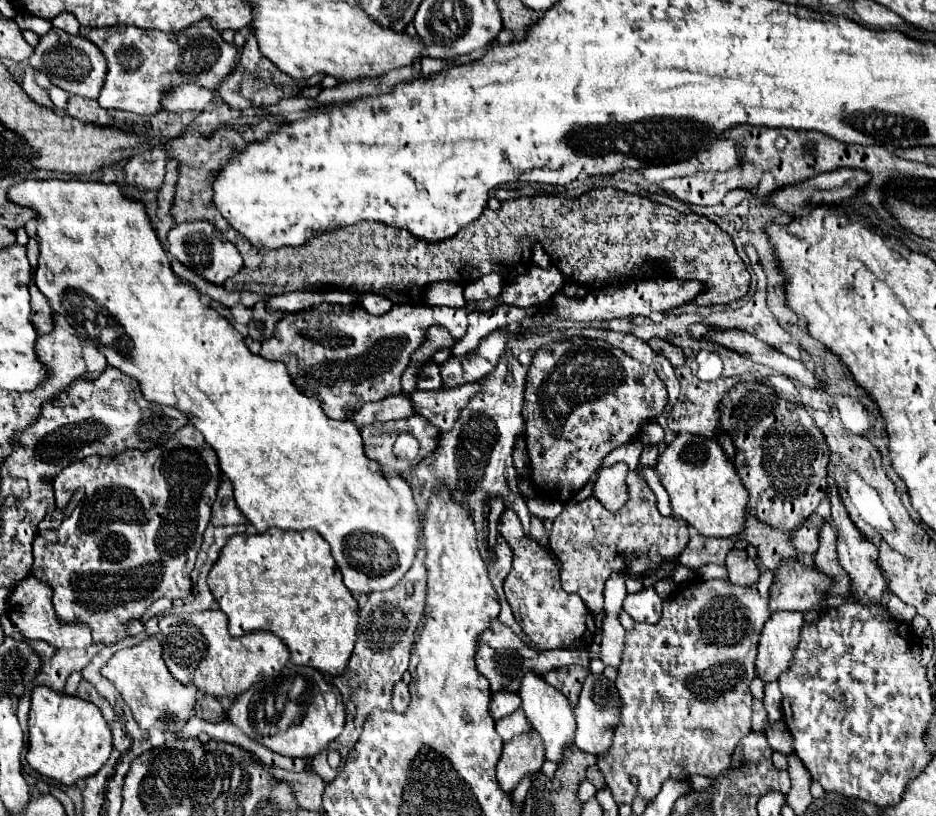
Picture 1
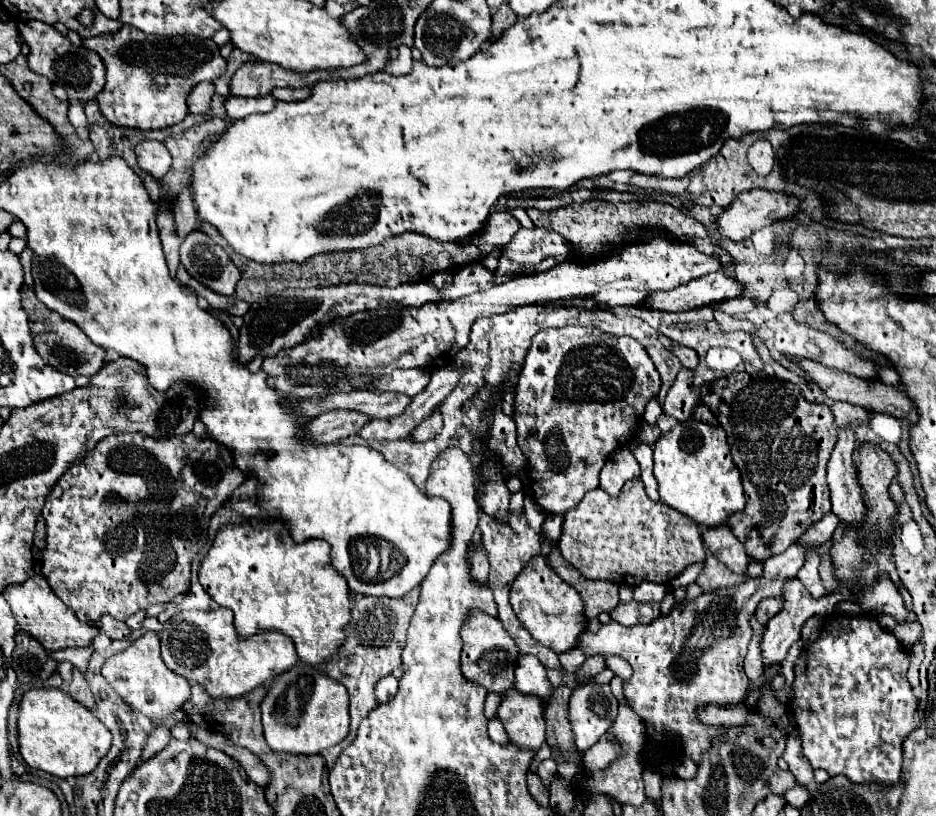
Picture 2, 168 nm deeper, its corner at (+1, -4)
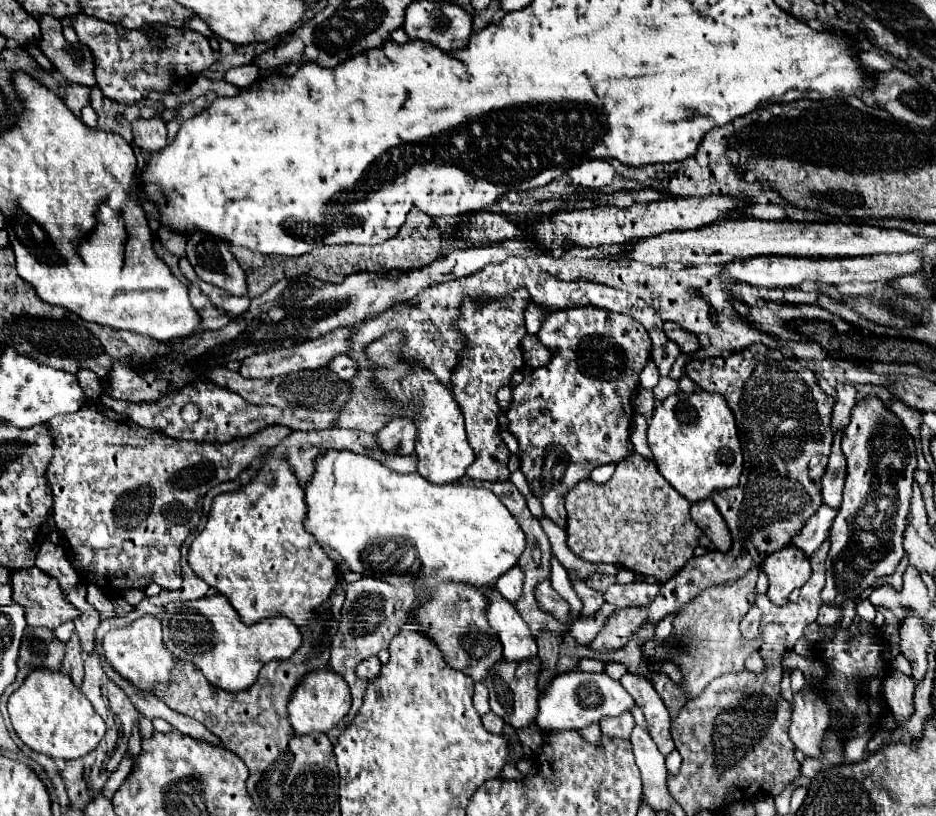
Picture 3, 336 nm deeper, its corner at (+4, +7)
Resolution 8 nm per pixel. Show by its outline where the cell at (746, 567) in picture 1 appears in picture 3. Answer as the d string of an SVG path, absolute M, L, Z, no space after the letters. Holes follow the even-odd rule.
M711 499L699 501L691 507L691 517L699 525L699 529L711 539L711 543L717 547L717 551L727 553L731 545L731 533L725 525L725 519L721 513L717 513L717 507L713 505Z

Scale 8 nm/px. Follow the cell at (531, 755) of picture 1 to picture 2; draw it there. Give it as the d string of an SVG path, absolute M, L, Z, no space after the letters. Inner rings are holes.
M512 688L502 694L496 718L504 724L512 744L538 750L546 734L542 712L544 708L540 696L522 694L516 688Z

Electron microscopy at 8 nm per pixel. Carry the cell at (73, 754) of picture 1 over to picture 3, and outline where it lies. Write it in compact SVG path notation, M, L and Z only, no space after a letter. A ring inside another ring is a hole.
M35 669L23 685L9 695L9 717L19 739L33 751L53 759L79 759L93 751L105 735L105 721L73 681L49 669Z

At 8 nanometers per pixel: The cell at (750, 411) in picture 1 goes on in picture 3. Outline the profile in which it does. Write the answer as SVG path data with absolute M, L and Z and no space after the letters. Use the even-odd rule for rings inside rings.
M753 345L727 357L691 361L685 367L685 375L703 391L721 393L725 397L737 421L739 441L745 445L745 467L739 485L711 495L731 529L733 547L727 553L711 551L703 557L691 557L689 565L665 583L665 593L659 593L649 607L617 611L589 645L599 653L621 649L643 621L657 623L665 615L681 611L681 607L703 589L727 579L737 579L751 567L761 565L767 555L789 545L789 539L799 533L803 523L817 513L823 503L821 477L833 445L829 421L835 399L819 389L813 371L775 349Z

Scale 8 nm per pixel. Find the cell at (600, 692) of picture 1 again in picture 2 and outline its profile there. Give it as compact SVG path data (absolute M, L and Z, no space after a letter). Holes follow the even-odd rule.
M608 684L578 686L572 692L570 704L568 704L568 720L572 724L576 748L580 752L586 752L590 746L594 746L600 740L600 736L612 726L612 722L616 720L616 716L618 716L618 700L612 696Z

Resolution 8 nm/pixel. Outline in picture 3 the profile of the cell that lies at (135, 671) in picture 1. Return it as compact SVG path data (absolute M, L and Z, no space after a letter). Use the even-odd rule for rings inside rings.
M145 615L123 629L113 629L103 637L103 657L107 663L137 689L153 693L155 685L169 683L175 669L173 655L165 651L161 637L161 623L153 615Z

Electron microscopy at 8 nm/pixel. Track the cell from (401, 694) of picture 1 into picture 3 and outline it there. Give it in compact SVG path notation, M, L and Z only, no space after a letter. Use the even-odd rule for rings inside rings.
M369 657L361 665L357 665L357 677L365 681L375 681L379 675L381 675L381 661L377 657Z

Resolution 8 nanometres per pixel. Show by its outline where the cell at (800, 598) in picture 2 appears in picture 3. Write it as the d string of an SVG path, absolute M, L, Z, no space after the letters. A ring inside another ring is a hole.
M787 545L785 549L769 555L763 561L763 569L769 577L767 597L777 607L787 605L789 593L803 587L811 575L807 557L803 557L803 553L793 545Z

